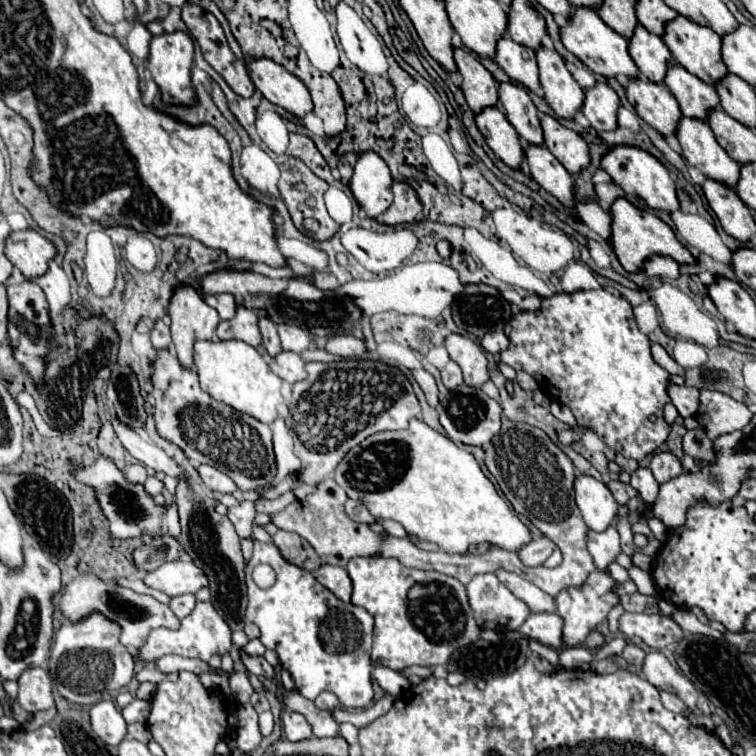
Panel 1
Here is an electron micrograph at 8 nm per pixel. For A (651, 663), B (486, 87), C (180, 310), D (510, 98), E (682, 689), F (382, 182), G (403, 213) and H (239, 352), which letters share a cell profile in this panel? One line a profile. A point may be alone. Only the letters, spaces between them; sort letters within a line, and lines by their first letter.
A E
B
C
D
F
G
H

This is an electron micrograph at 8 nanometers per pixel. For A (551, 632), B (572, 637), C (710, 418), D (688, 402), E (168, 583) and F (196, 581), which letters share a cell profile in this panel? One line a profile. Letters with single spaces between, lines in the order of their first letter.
A
B
C
D
E F

